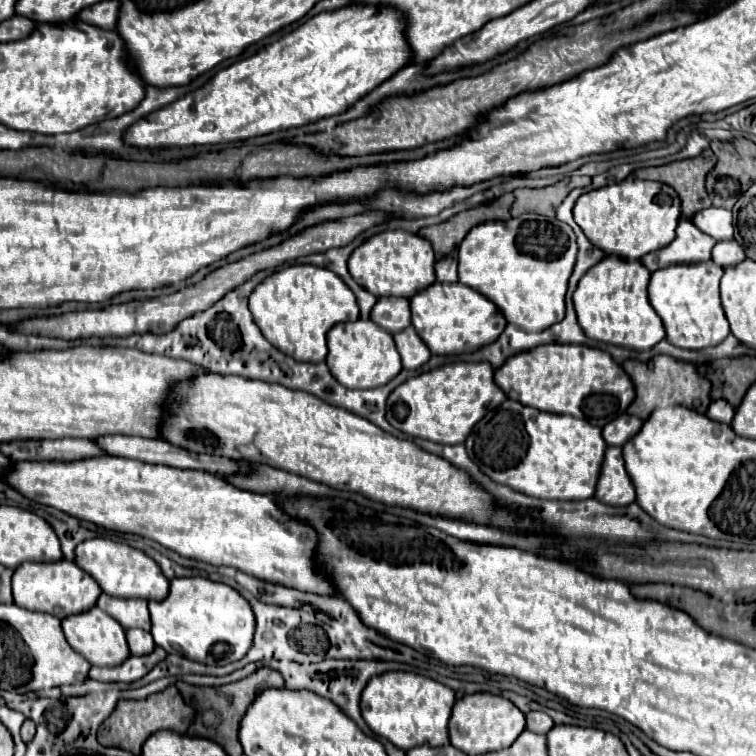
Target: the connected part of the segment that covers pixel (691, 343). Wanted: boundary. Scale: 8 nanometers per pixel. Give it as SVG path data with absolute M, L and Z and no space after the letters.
M714 261L670 265L652 273L648 285L648 299L664 323L668 343L684 349L704 349L722 343L730 335L728 319L722 311L718 291L722 273L724 269L718 267Z

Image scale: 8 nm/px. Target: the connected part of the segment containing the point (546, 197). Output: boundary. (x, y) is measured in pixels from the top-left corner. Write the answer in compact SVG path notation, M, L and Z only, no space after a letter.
M568 177L564 181L558 181L546 189L514 189L514 205L512 205L512 217L518 217L522 213L542 213L546 217L556 215L556 207L564 201L564 197L576 189L576 187L588 187L590 177Z

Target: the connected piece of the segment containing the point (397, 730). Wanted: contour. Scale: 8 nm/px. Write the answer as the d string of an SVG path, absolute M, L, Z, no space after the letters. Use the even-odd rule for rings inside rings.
M390 671L370 679L366 691L362 691L362 717L376 735L386 737L402 751L420 745L442 747L449 743L448 722L454 701L454 691L442 683L406 671ZM398 687L404 687L406 691L394 693Z

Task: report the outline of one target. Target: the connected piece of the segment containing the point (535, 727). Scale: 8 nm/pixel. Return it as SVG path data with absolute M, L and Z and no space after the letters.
M530 711L526 715L526 729L534 731L534 733L546 735L552 727L554 727L554 721L546 713L542 713L542 711Z

